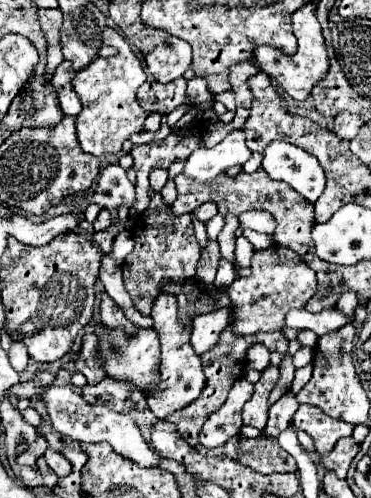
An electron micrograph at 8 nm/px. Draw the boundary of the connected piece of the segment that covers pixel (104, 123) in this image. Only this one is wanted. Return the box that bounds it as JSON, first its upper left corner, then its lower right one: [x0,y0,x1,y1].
[71,26,147,156]

